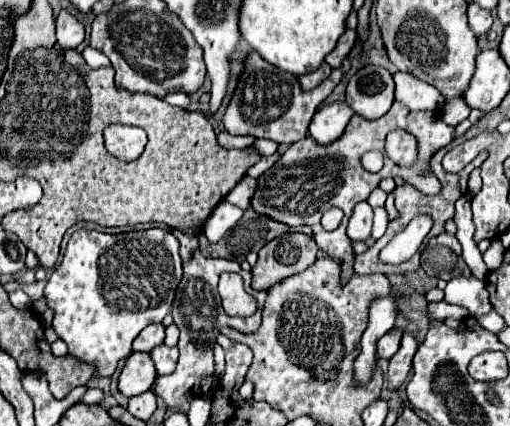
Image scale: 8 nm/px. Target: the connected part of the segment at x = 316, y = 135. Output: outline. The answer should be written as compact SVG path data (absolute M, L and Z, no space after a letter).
M344 101L320 107L310 121L310 127L308 127L310 137L318 145L332 145L334 141L338 141L342 137L352 115L354 115L354 111Z

